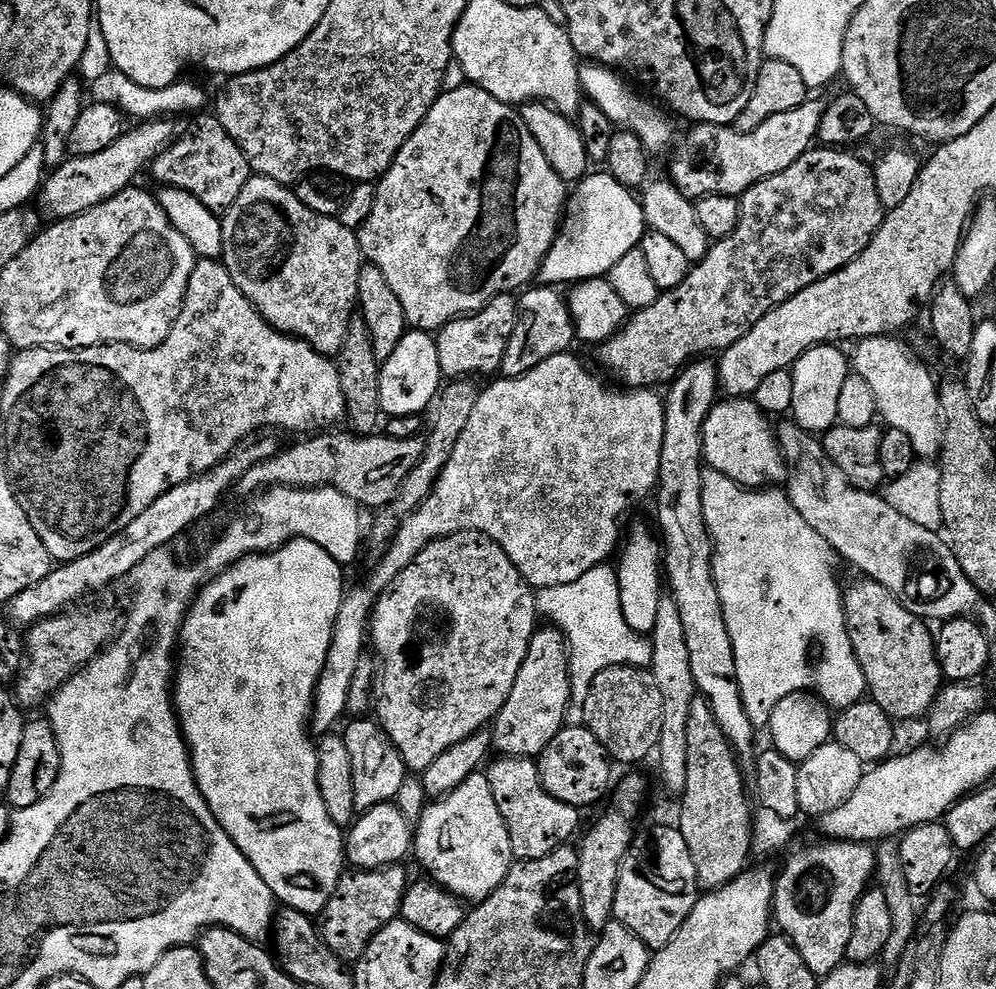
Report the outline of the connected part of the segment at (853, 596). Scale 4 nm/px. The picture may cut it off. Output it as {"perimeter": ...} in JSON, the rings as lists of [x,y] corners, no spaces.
{"perimeter":[[[856,578],[852,585],[843,589],[844,617],[850,634],[850,642],[854,646],[854,654],[862,666],[862,674],[868,683],[867,695],[893,721],[916,720],[927,717],[934,706],[936,695],[942,687],[940,663],[936,657],[936,638],[931,628],[921,617],[915,616],[893,592],[886,590],[878,582],[867,578]]]}

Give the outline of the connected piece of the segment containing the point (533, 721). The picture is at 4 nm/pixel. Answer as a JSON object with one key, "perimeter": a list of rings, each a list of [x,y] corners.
{"perimeter":[[[544,627],[532,635],[530,650],[526,650],[518,678],[514,678],[514,690],[510,690],[506,706],[502,706],[490,728],[493,749],[501,757],[538,758],[542,750],[554,742],[568,718],[568,703],[572,700],[568,645],[564,643],[564,635],[559,628]]]}

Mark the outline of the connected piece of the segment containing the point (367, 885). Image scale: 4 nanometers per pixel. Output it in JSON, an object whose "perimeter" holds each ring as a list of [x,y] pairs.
{"perimeter":[[[400,864],[388,868],[365,868],[348,870],[343,873],[323,912],[318,916],[320,936],[345,962],[355,962],[362,958],[366,946],[391,920],[397,919],[404,896],[408,893],[410,875]]]}

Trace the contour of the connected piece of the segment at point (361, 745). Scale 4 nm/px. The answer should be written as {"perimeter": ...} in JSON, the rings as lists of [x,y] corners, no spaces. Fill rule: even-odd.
{"perimeter":[[[375,719],[347,721],[348,729],[342,732],[346,750],[350,750],[350,770],[354,770],[354,806],[363,814],[379,804],[393,803],[402,787],[402,782],[410,774],[404,759],[384,733],[384,727]]]}

